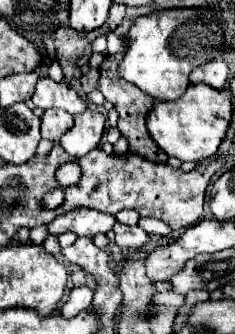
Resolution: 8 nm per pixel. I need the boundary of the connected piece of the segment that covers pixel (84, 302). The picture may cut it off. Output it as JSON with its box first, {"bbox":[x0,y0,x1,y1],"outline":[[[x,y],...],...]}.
{"bbox":[62,286,93,317],"outline":[[[80,286],[78,289],[70,291],[70,299],[64,303],[62,313],[64,317],[76,317],[76,313],[88,309],[92,303],[93,292],[87,286]]]}

